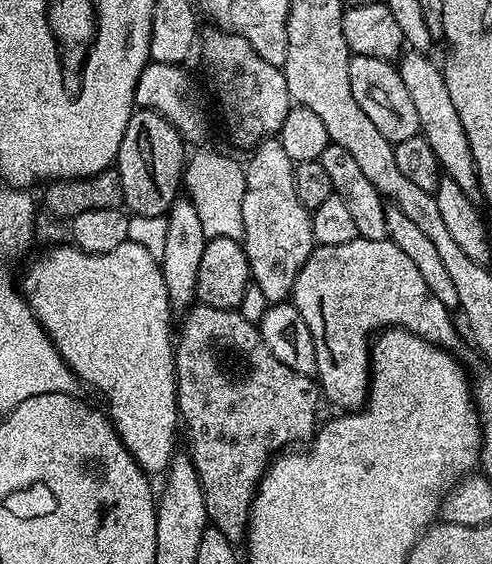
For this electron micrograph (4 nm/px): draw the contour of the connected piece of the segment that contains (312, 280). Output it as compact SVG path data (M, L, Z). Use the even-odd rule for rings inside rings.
M357 238L345 241L345 245L316 246L297 277L293 302L297 313L305 317L309 333L313 333L313 349L317 353L315 375L322 398L339 407L335 409L342 409L347 413L366 404L371 366L369 340L376 333L401 327L436 347L454 348L455 323L451 320L452 312L445 305L441 305L441 301L433 297L433 293L429 293L429 285L425 285L417 265L413 265L413 261L409 261L407 254L401 253L401 249L397 249L397 245L390 238L381 241Z

